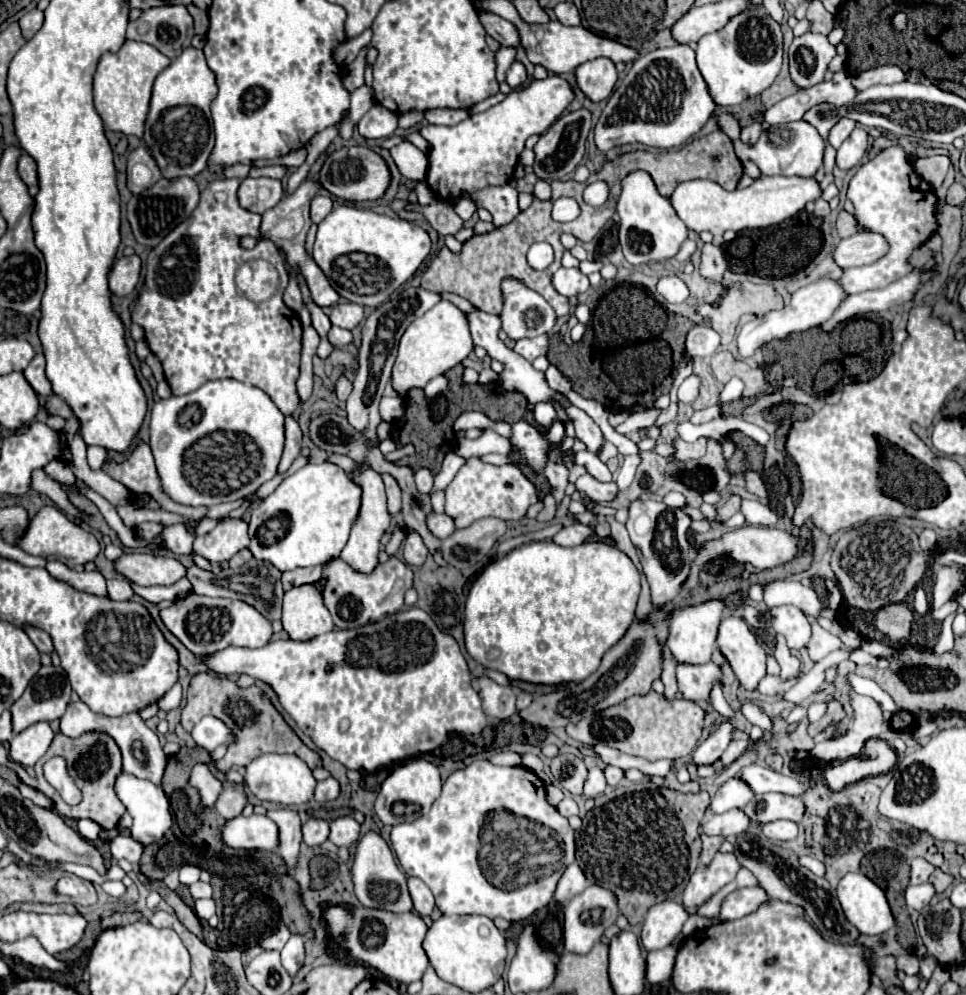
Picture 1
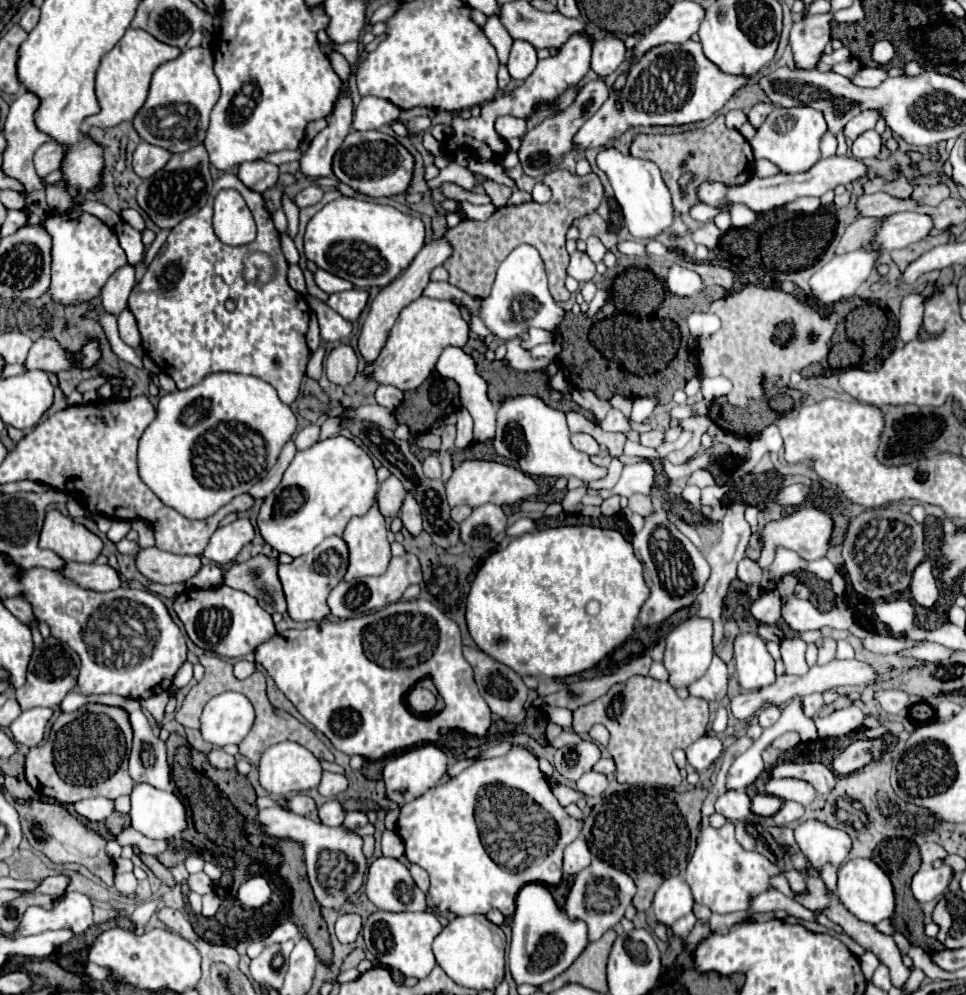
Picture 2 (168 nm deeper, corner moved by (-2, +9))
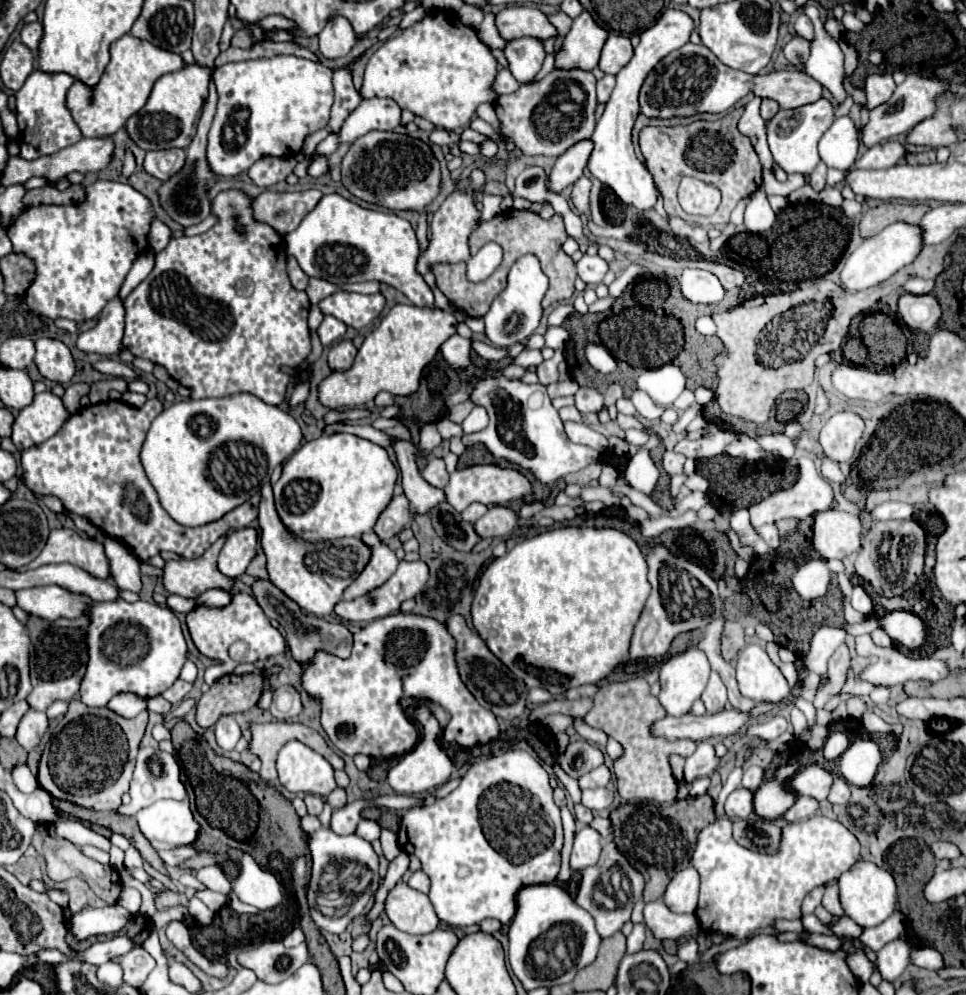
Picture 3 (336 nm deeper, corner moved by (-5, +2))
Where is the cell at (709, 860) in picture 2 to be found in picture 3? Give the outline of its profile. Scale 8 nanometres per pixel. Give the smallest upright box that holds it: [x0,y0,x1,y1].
[692,815,860,941]

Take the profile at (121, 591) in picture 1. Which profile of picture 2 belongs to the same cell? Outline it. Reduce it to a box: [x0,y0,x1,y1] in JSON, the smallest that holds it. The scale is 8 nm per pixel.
[59,562,121,592]

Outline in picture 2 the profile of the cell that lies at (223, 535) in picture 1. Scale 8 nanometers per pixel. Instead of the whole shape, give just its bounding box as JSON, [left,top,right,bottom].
[203,518,255,566]

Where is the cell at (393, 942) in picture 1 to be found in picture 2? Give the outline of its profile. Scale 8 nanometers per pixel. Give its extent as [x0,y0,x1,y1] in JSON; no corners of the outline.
[365,910,441,978]

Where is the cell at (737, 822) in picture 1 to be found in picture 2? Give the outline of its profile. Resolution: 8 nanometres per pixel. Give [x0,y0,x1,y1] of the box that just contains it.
[715,790,747,822]

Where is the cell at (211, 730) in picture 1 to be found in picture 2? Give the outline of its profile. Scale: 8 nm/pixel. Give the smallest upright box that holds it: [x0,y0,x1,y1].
[201,692,253,748]

